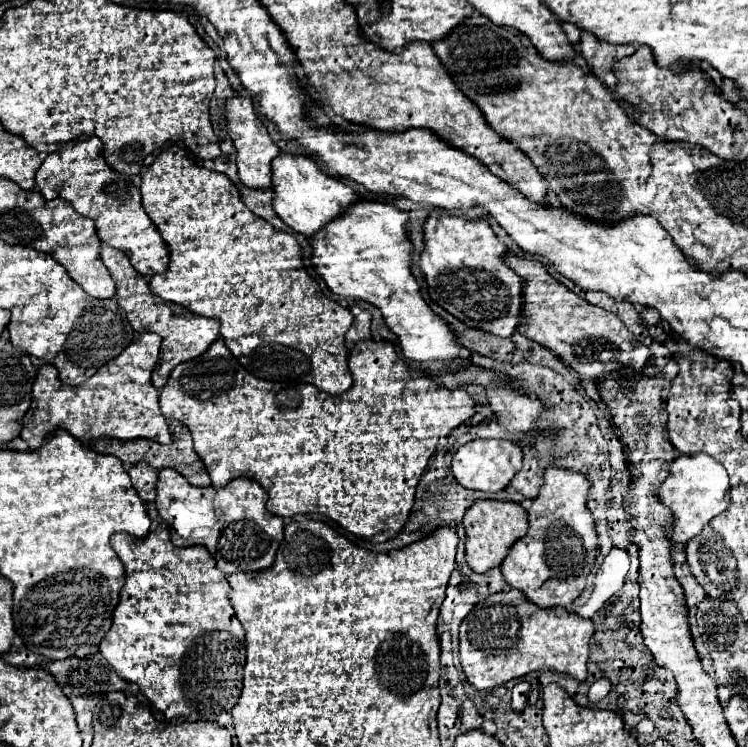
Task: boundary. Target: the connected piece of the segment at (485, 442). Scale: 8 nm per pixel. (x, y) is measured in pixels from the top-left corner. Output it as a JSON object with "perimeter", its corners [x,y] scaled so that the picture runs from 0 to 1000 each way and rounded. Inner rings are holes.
{"perimeter":[[[635,588],[614,598],[614,604],[606,609],[603,631],[611,647],[616,647],[619,652],[662,660],[675,655],[686,641],[686,636],[697,631],[697,625],[699,625],[699,606],[697,606],[697,598],[691,598],[689,593],[672,590],[672,588]]]}

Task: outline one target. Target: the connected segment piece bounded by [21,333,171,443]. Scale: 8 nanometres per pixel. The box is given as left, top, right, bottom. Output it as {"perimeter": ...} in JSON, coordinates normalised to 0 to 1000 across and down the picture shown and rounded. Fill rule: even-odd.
{"perimeter":[[[189,446],[156,481],[135,491],[130,502],[119,505],[119,515],[87,515],[79,510],[71,489],[55,489],[44,515],[44,564],[31,566],[28,588],[60,588],[74,574],[90,574],[103,588],[127,588],[146,582],[154,588],[202,588],[210,593],[229,593],[229,580],[213,548],[213,523],[202,515],[202,499],[213,481],[215,451],[207,446]]]}

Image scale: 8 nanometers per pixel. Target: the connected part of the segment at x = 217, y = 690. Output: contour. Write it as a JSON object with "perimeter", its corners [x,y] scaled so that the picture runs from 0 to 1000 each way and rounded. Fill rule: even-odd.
{"perimeter":[[[202,711],[194,719],[178,719],[172,714],[154,714],[148,719],[148,732],[154,735],[154,740],[159,743],[159,748],[167,756],[167,783],[162,788],[162,802],[159,810],[151,818],[151,837],[143,845],[143,850],[138,853],[138,858],[132,861],[132,871],[135,877],[151,890],[151,896],[175,914],[183,914],[186,922],[197,930],[199,938],[205,938],[205,944],[221,957],[221,963],[234,963],[234,960],[250,960],[250,963],[274,963],[274,965],[287,965],[287,960],[298,952],[309,952],[317,944],[317,936],[322,930],[322,920],[325,920],[325,893],[328,893],[328,842],[320,834],[320,829],[314,826],[314,818],[306,807],[306,780],[298,764],[290,762],[287,748],[279,743],[279,738],[274,738],[274,732],[234,732],[226,722],[223,714],[207,714]]]}

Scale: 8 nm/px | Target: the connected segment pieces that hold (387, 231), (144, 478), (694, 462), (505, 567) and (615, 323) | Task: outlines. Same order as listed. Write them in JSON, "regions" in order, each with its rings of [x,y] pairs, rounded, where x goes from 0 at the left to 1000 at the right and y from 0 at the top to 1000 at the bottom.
{"regions":[[[[480,264],[477,269],[464,277],[451,293],[437,299],[429,309],[424,309],[424,315],[413,317],[413,325],[418,331],[418,360],[432,371],[434,382],[445,392],[485,400],[501,408],[512,419],[523,446],[533,451],[533,462],[544,481],[592,481],[603,491],[603,499],[608,497],[606,502],[611,510],[640,513],[651,521],[651,531],[659,553],[667,561],[667,569],[689,577],[707,577],[718,564],[718,556],[723,556],[726,550],[723,539],[707,534],[705,529],[691,529],[691,523],[680,523],[680,513],[659,513],[656,494],[646,494],[640,489],[616,489],[619,483],[614,483],[611,478],[619,465],[611,459],[600,435],[590,424],[584,424],[566,403],[560,382],[549,368],[552,328],[541,312],[541,296],[547,293],[547,288],[512,269],[485,264]]],[[[183,620],[172,628],[172,639],[178,644],[178,652],[183,655],[183,663],[191,671],[207,668],[207,647],[210,647],[210,631],[199,625],[197,620]]],[[[929,606],[929,609],[908,609],[900,617],[900,625],[894,628],[894,639],[876,660],[881,671],[894,679],[900,689],[900,714],[897,722],[902,727],[918,727],[929,716],[937,714],[943,703],[961,687],[972,684],[975,679],[975,636],[969,625],[953,614],[945,606]]],[[[737,622],[729,631],[729,649],[723,652],[721,665],[713,668],[713,676],[705,684],[707,714],[702,716],[702,722],[694,722],[686,730],[686,738],[680,738],[680,748],[675,748],[675,754],[670,756],[675,778],[689,788],[702,791],[702,797],[723,815],[761,813],[782,788],[787,764],[793,762],[793,754],[798,746],[798,711],[793,703],[787,679],[782,673],[785,657],[787,657],[787,644],[779,636]]],[[[675,336],[675,355],[683,357],[699,376],[699,411],[697,435],[691,443],[705,454],[731,465],[750,478],[777,505],[798,510],[809,502],[809,489],[844,489],[849,497],[862,497],[868,489],[868,467],[857,462],[830,432],[822,419],[785,406],[779,398],[761,390],[745,373],[739,373],[731,357],[715,347],[694,347],[683,336]]]]}

